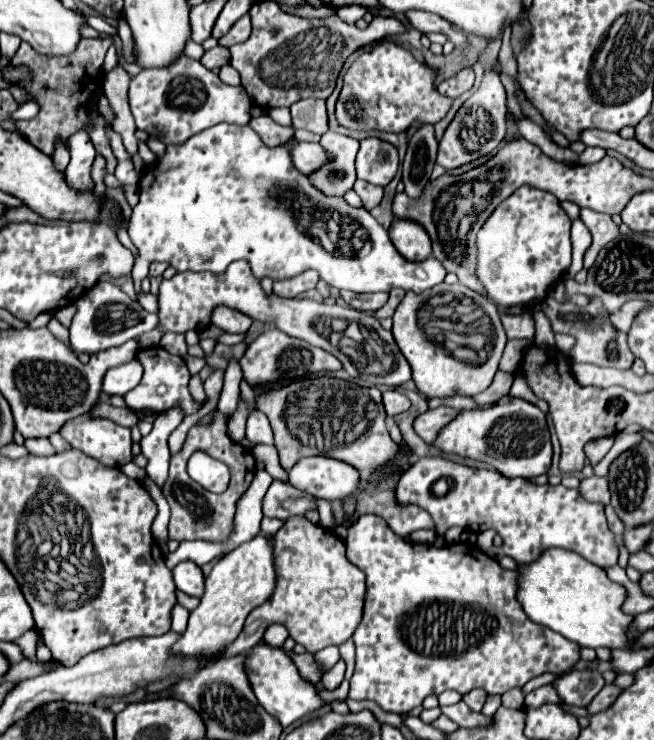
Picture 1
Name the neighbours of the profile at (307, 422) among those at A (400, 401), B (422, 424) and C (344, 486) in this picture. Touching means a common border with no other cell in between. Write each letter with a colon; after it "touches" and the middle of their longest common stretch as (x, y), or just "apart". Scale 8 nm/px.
A: touches (383, 403)
B: apart
C: touches (330, 458)

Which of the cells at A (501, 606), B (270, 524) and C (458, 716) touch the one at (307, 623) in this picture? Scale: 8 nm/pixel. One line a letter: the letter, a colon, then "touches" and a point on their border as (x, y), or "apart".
A: touches (365, 585)
B: touches (279, 528)
C: apart

